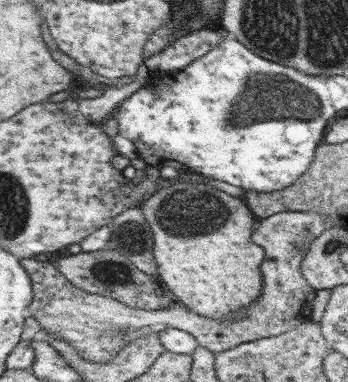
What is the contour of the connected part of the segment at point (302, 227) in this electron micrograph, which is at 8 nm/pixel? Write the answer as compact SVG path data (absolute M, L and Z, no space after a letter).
M311 211L283 212L260 219L258 229L253 230L251 234L251 240L264 250L260 264L261 295L254 305L247 306L247 310L239 313L241 318L235 320L209 320L197 316L183 305L171 310L131 308L113 298L80 290L52 263L38 261L32 257L20 261L20 265L31 278L31 290L34 290L29 316L41 326L49 338L58 338L70 343L81 359L103 364L115 359L115 355L128 342L146 336L149 332L159 333L167 328L187 331L187 334L194 335L199 345L216 354L241 343L278 336L309 320L316 292L303 278L299 270L300 260L308 246L328 228L326 220L328 218L325 215Z

